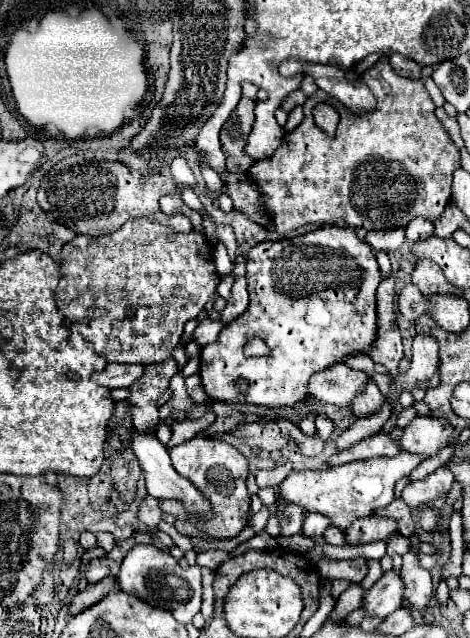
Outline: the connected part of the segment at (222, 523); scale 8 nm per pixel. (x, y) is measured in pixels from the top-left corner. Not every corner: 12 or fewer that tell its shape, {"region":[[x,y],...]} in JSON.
{"region":[[203,437],[169,451],[171,465],[209,499],[213,519],[176,500],[163,513],[195,524],[209,539],[249,525],[247,459]]}

